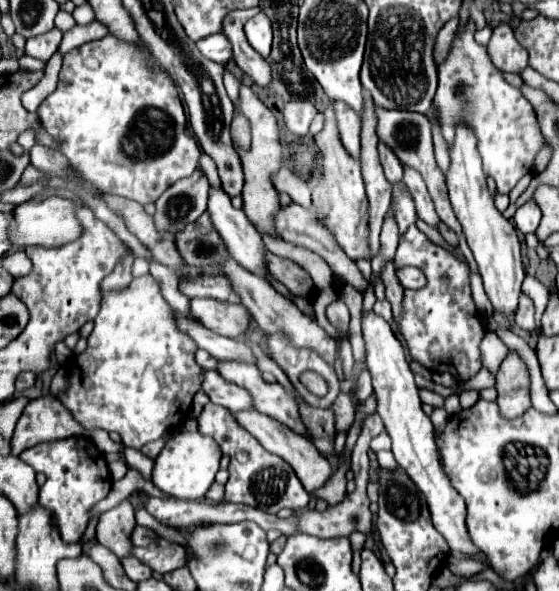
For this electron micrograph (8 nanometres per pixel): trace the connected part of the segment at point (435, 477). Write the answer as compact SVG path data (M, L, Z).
M370 311L362 317L362 333L364 333L364 343L366 343L368 369L372 375L372 387L374 387L374 395L378 399L378 415L382 417L386 431L392 439L392 453L396 457L396 463L402 469L406 469L406 473L412 477L416 487L424 493L430 513L432 513L432 523L446 537L450 549L470 553L470 555L484 559L484 555L474 547L474 543L470 541L468 531L466 531L466 523L464 523L466 503L456 493L456 489L450 485L450 479L446 477L446 473L442 469L442 463L438 457L438 447L436 447L436 437L434 437L434 425L432 425L430 417L422 411L418 387L414 383L412 369L406 361L402 343L394 335L390 323L386 323L374 311Z

